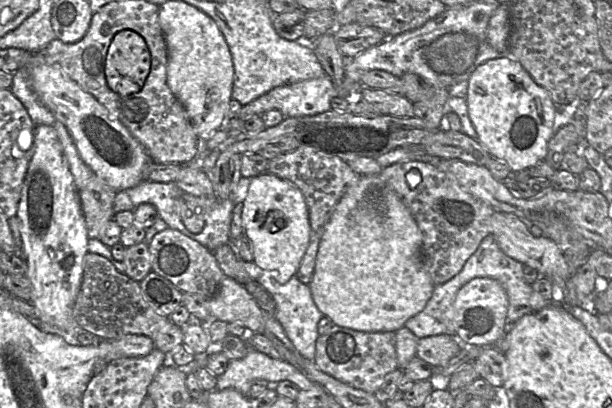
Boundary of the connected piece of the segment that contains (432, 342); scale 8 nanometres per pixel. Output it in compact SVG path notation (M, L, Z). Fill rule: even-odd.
M439 334L419 339L416 356L434 367L442 366L457 356L461 349L462 342L456 336Z

